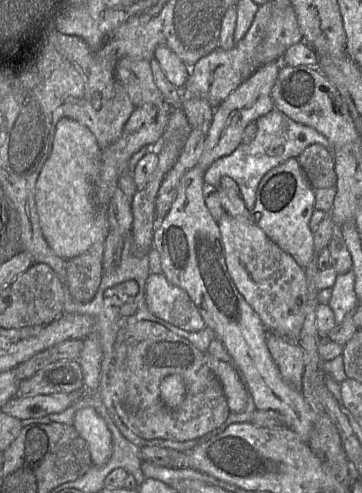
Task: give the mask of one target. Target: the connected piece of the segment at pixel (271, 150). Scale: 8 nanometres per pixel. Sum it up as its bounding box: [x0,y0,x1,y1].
[205,109,334,211]

